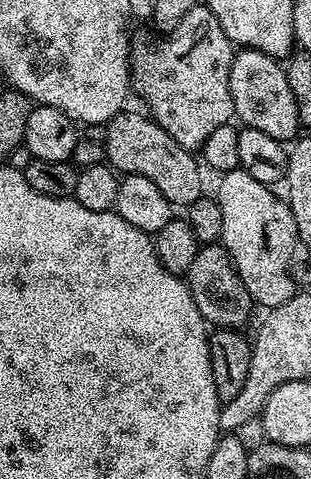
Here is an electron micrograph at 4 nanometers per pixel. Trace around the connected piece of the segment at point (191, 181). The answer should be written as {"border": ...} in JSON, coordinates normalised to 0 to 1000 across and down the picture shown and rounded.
{"border":[[[418,232],[383,234],[341,261],[338,340],[383,363],[476,372],[476,380],[498,384],[511,392],[514,405],[527,405],[527,413],[540,413],[547,428],[572,432],[576,426],[576,436],[585,438],[608,434],[617,422],[630,422],[656,405],[653,353],[643,349],[627,319],[563,296],[479,240],[453,242],[444,234]]]}

